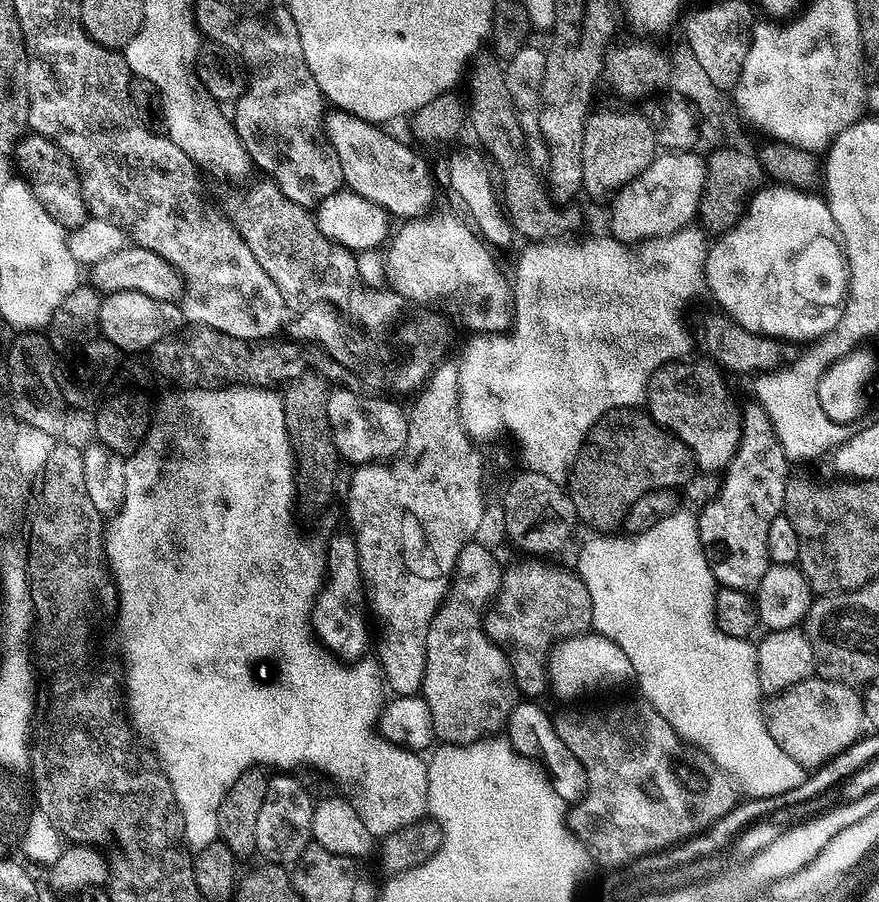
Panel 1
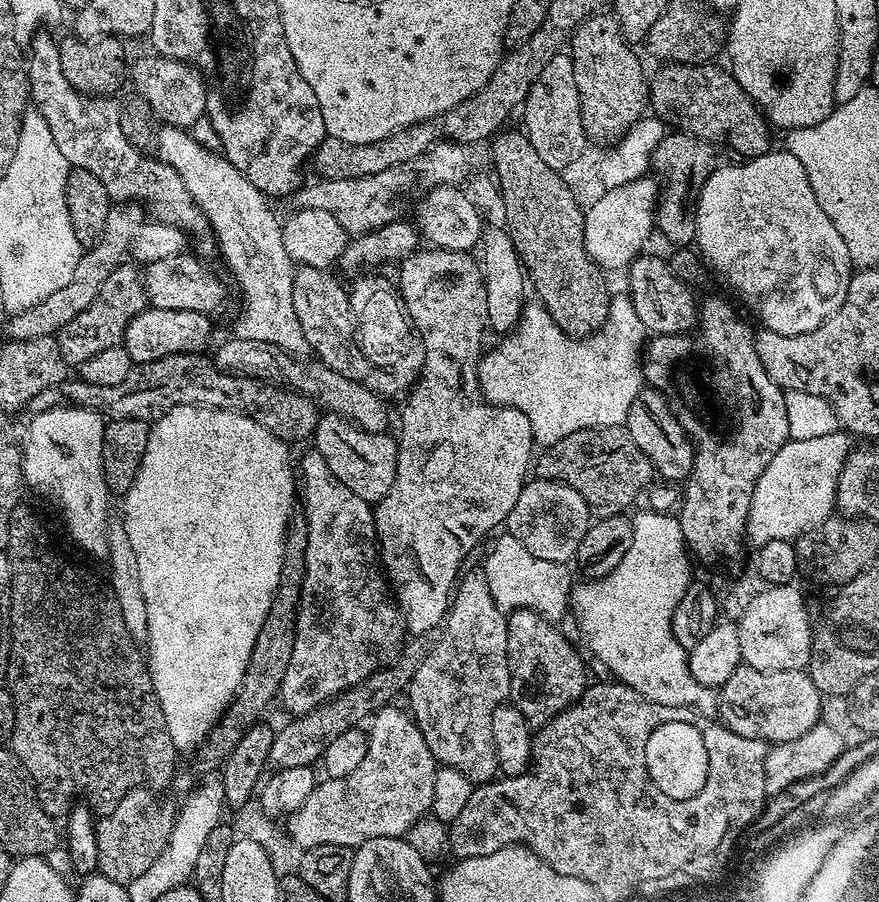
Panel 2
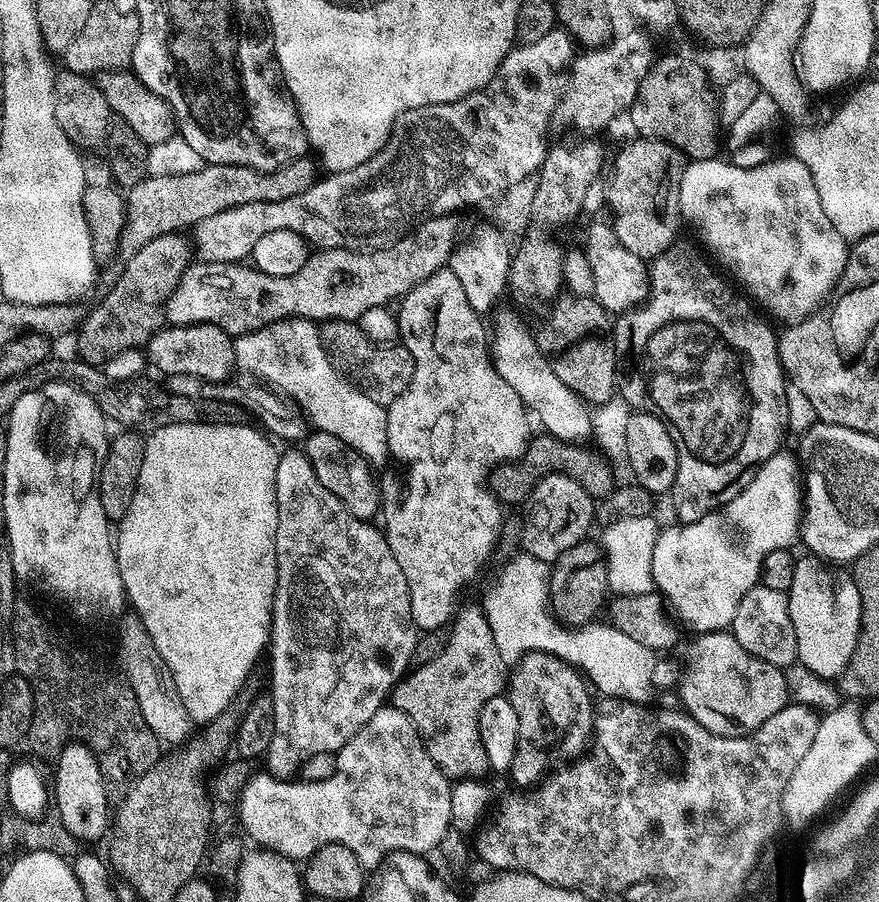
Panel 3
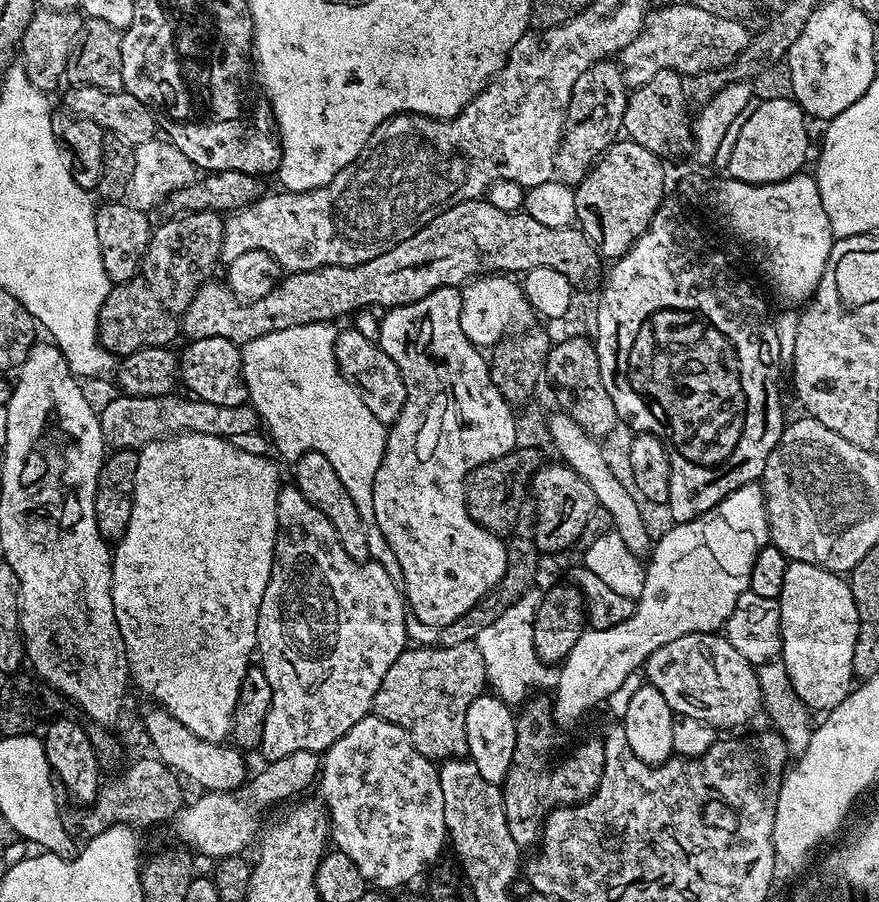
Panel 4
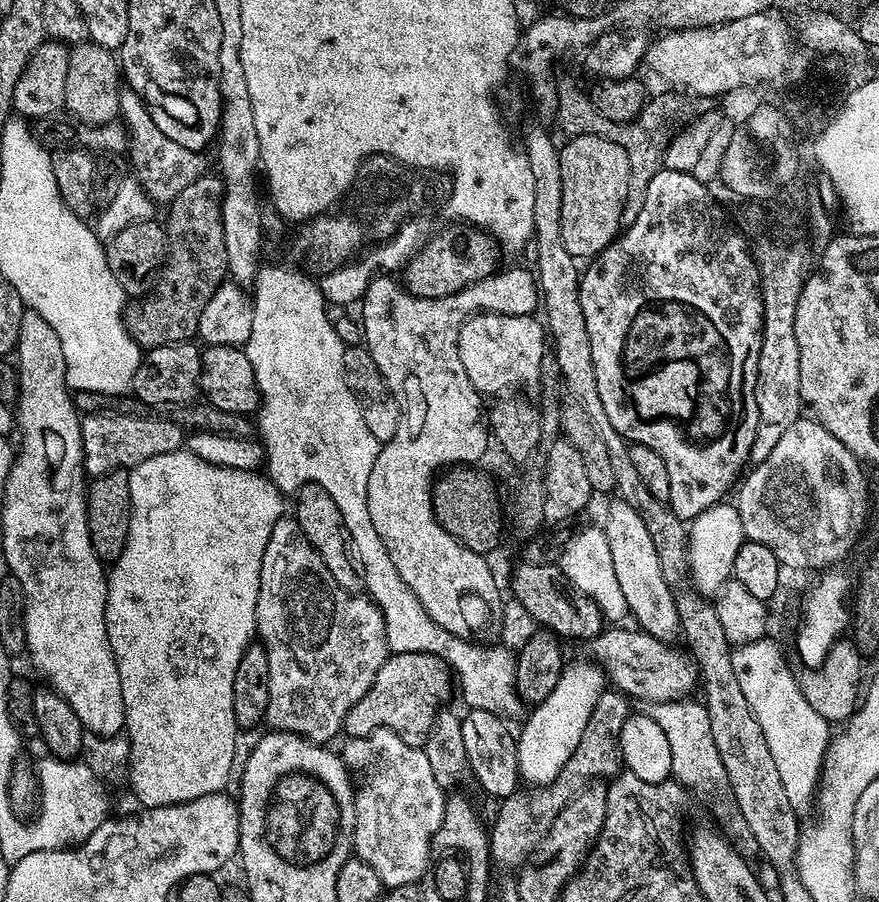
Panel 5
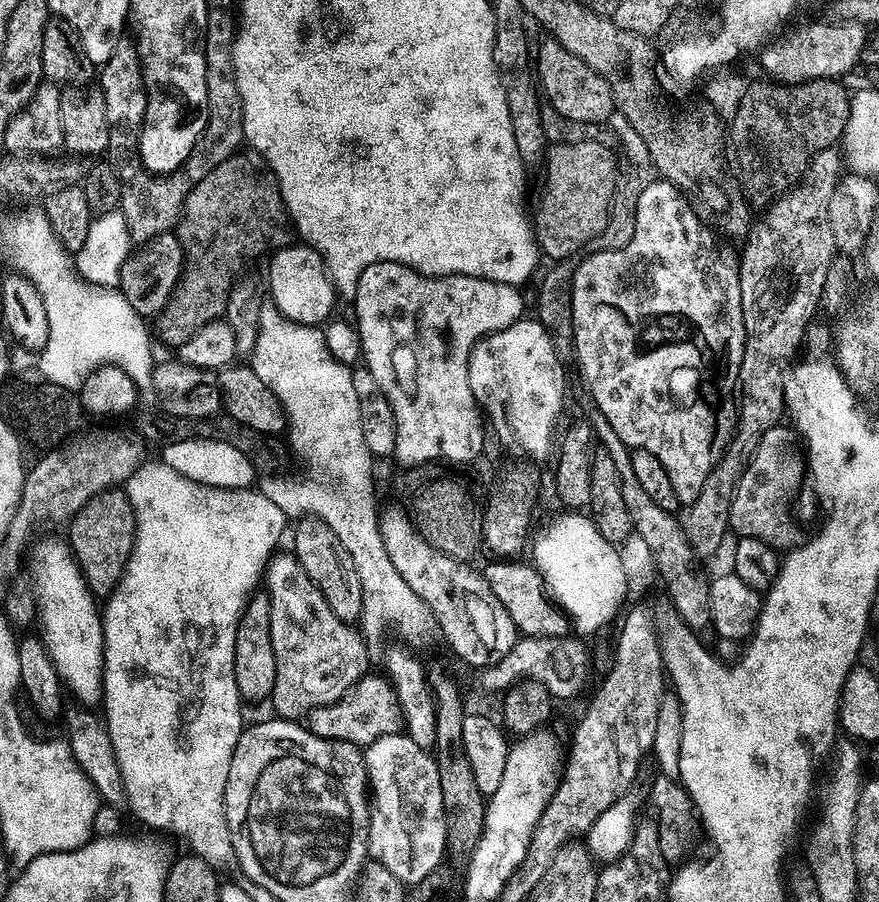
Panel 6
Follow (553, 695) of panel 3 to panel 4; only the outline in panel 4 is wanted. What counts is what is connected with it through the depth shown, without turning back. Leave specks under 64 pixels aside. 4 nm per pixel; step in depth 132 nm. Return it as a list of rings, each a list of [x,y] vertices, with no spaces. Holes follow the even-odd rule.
[[[529,699],[516,716],[514,758],[502,785],[506,823],[521,850],[528,850],[531,844],[533,847],[539,841],[544,817],[552,809],[582,804],[590,799],[596,793],[604,769],[604,742],[600,738],[578,745],[553,772],[548,769],[548,755],[556,740],[558,724],[553,717],[553,705],[547,699],[536,699]]]

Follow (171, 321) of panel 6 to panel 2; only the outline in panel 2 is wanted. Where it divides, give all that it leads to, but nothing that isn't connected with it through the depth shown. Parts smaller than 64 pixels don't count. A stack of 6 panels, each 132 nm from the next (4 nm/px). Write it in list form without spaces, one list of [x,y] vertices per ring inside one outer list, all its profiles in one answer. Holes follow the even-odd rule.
[[[132,262],[121,264],[114,274],[110,274],[110,278],[106,278],[106,282],[102,282],[102,290],[98,290],[94,302],[90,302],[90,306],[86,306],[78,318],[66,322],[66,326],[56,333],[58,350],[62,350],[65,365],[78,366],[86,362],[86,358],[94,358],[94,354],[120,344],[126,334],[126,326],[147,304],[148,294],[142,283],[141,269]]]

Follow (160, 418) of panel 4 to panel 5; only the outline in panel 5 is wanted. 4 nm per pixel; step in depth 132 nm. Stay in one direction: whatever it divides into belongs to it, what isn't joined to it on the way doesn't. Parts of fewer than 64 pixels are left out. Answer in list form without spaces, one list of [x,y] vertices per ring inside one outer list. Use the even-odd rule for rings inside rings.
[[[90,412],[80,417],[80,434],[84,443],[84,462],[82,465],[89,477],[95,478],[112,472],[115,468],[131,470],[146,458],[178,452],[185,447],[186,432],[174,419],[158,420],[117,416],[103,412]]]

